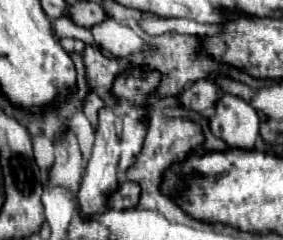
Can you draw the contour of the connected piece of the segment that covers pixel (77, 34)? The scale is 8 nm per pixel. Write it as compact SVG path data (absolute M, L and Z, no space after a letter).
M63 16L63 20L55 20L53 22L53 28L55 28L55 34L59 38L77 38L77 40L83 40L87 46L95 46L95 40L91 36L91 30L89 28L83 28L83 26L77 26L71 18Z

